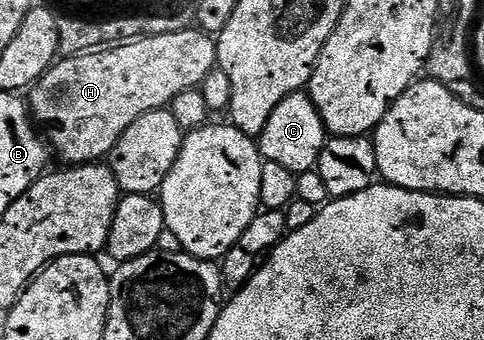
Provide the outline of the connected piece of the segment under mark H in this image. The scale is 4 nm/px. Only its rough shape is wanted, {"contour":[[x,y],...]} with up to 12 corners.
{"contour":[[201,29],[59,58],[29,88],[63,164],[109,156],[136,117],[201,88]]}

